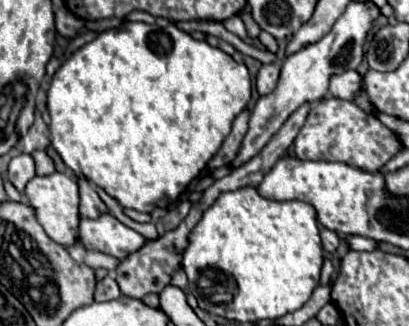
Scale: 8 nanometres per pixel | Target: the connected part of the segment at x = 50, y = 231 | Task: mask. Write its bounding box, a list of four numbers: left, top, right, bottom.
[24,172,78,246]

